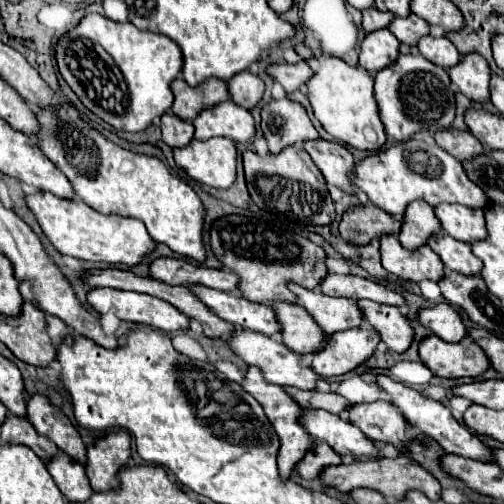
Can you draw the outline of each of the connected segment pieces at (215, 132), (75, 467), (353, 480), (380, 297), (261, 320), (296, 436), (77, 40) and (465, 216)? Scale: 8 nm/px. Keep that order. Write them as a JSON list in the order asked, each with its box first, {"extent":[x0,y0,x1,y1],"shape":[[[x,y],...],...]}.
[{"extent":[194,101,256,143],"shape":[[[232,101],[204,109],[194,121],[196,139],[208,141],[212,137],[228,137],[236,143],[250,143],[256,135],[256,123],[250,111],[234,105]]]},{"extent":[46,453,94,503],"shape":[[[64,453],[54,457],[54,461],[50,461],[50,465],[46,465],[46,467],[68,503],[88,501],[90,495],[94,493],[88,483],[86,469],[82,465],[78,465],[74,459],[66,457]]]},{"extent":[318,457,440,501],"shape":[[[372,457],[372,459],[364,459],[364,461],[354,461],[350,465],[330,465],[330,467],[324,467],[320,471],[320,477],[318,477],[324,485],[328,487],[336,487],[338,491],[342,493],[350,493],[352,489],[358,489],[358,487],[366,487],[366,489],[374,489],[378,493],[382,493],[386,497],[386,501],[390,499],[402,499],[406,491],[410,489],[418,489],[422,491],[428,499],[436,501],[440,499],[440,483],[426,471],[422,469],[416,461],[408,459],[408,457],[396,457],[396,459],[388,459],[388,457]]]},{"extent":[318,273,404,305],"shape":[[[328,273],[324,281],[318,285],[320,293],[330,295],[330,297],[346,297],[346,299],[370,299],[376,303],[386,303],[386,305],[404,305],[404,299],[394,293],[392,289],[364,279],[356,275],[336,275]]]},{"extent":[190,285,280,335],"shape":[[[192,285],[190,291],[220,319],[232,323],[234,327],[252,329],[264,335],[274,335],[280,331],[278,321],[274,317],[274,309],[266,303],[254,303],[242,299],[236,293],[222,293],[216,289],[208,289],[206,285]]]},{"extent":[242,367,314,481],"shape":[[[248,367],[248,371],[246,371],[246,375],[244,375],[244,381],[242,381],[242,387],[258,401],[258,403],[262,403],[262,407],[264,407],[264,413],[268,415],[268,419],[270,419],[270,423],[272,423],[272,427],[276,429],[276,435],[280,437],[280,455],[278,455],[278,469],[283,481],[289,479],[292,472],[292,465],[296,463],[296,461],[300,461],[302,457],[304,457],[304,453],[310,449],[310,445],[314,443],[314,439],[312,437],[308,437],[308,433],[304,433],[304,429],[302,429],[302,425],[298,423],[298,417],[300,417],[300,411],[302,411],[302,407],[282,389],[282,387],[276,387],[276,385],[272,385],[272,383],[268,383],[268,381],[264,381],[264,377],[262,377],[262,373],[260,373],[260,369],[256,369],[256,367]]]},{"extent":[56,15,184,131],"shape":[[[86,15],[78,27],[56,43],[60,75],[96,117],[118,131],[144,131],[154,117],[172,109],[172,81],[184,65],[180,47],[164,35],[140,31],[132,23],[116,23],[104,15]]]},{"extent":[434,203,488,243],"shape":[[[442,203],[434,211],[442,223],[442,229],[448,235],[452,235],[454,239],[472,243],[472,241],[484,241],[488,237],[482,209],[470,209],[464,205]]]}]

